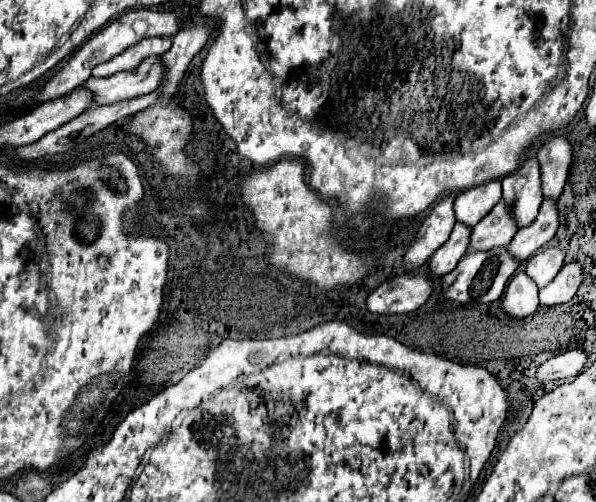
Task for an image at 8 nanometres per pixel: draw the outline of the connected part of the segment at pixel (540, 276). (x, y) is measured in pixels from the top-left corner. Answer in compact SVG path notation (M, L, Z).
M543 248L527 260L525 274L539 288L545 288L557 276L557 272L563 268L563 260L565 260L565 252L561 248Z

